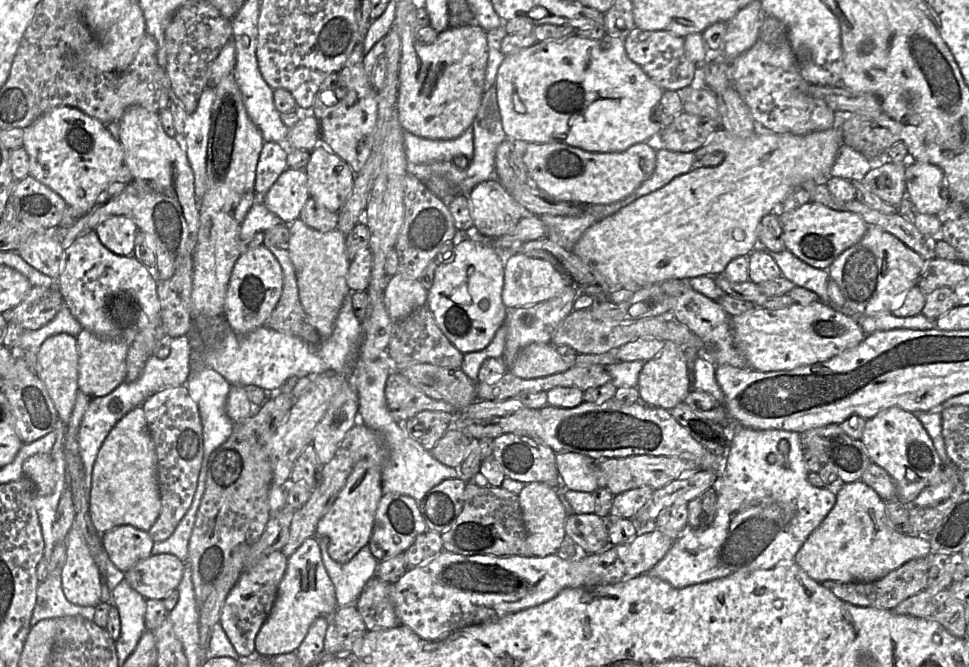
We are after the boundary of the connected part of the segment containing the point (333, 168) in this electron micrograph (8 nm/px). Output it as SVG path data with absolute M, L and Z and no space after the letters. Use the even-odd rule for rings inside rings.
M317 145L305 168L310 198L338 212L352 192L355 173L332 150Z

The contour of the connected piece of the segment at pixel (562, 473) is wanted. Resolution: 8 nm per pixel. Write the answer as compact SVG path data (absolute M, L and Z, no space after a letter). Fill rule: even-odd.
M556 453L556 466L561 484L565 490L593 493L599 488L594 475L594 459L577 453Z

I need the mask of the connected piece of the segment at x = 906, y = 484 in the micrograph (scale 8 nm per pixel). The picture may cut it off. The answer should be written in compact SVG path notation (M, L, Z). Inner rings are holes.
M891 407L867 419L859 439L870 460L883 468L894 480L897 499L908 503L928 486L942 480L943 464L929 434L915 416L900 407Z

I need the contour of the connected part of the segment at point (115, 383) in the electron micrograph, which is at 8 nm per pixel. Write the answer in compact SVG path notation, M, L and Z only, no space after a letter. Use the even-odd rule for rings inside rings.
M83 328L76 338L79 351L79 391L90 398L106 396L125 381L128 343L121 338L99 337Z

